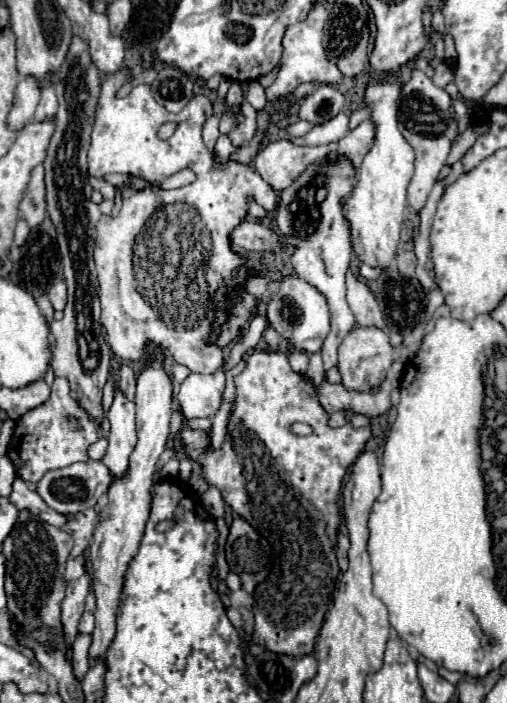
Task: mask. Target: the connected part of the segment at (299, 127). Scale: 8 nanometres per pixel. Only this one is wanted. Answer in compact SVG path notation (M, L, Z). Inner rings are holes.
M300 120L300 122L292 124L292 126L288 126L288 132L290 132L290 136L304 136L304 134L308 134L312 128L314 128L314 122Z

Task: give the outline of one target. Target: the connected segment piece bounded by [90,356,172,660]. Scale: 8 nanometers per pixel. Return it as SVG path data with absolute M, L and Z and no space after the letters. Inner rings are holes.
M148 358L146 366L138 374L138 390L136 390L136 432L138 444L130 456L130 470L124 478L114 480L106 504L100 510L100 522L94 530L94 538L90 544L90 562L92 562L92 590L96 594L96 628L92 632L90 658L104 658L116 636L116 614L120 606L120 594L124 588L124 574L140 548L140 540L144 536L144 526L150 514L150 486L152 474L158 462L158 456L166 448L168 440L168 424L172 416L172 380L164 370L164 364L156 358Z

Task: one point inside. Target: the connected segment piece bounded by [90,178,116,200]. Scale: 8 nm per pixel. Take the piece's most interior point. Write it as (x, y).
(106, 189)

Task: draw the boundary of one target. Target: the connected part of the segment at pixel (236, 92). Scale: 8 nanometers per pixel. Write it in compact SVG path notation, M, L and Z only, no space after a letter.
M232 82L228 94L226 94L226 106L228 108L240 108L242 104L242 88L238 82Z

